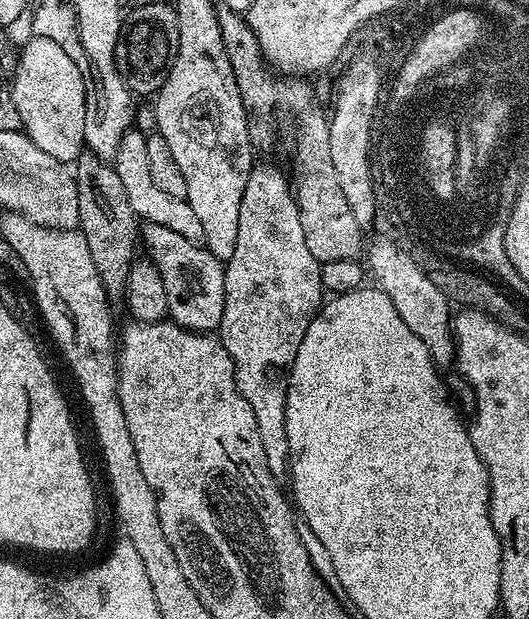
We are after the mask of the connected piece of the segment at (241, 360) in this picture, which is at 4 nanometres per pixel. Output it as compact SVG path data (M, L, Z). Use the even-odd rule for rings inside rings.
M260 167L253 168L238 211L238 247L234 247L234 255L226 262L224 271L224 310L218 336L234 363L238 391L242 391L242 399L246 399L250 411L254 411L262 451L266 454L266 467L270 467L278 479L289 476L286 395L290 392L294 359L298 347L302 347L306 327L310 327L326 297L320 267L321 262L316 261L314 255L310 255L310 247L306 247L306 235L302 235L302 221L289 178L285 174L283 177L280 173L267 173Z

